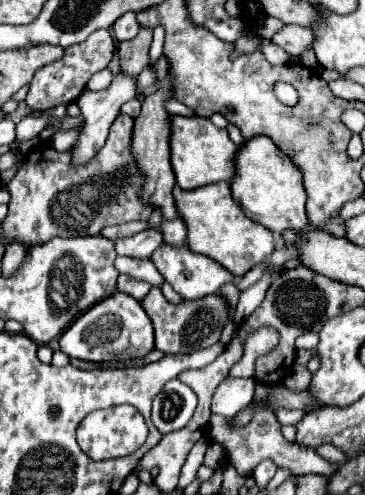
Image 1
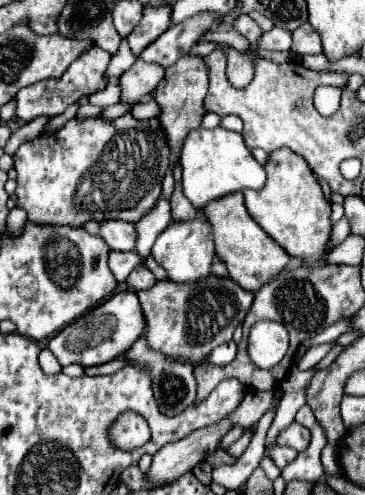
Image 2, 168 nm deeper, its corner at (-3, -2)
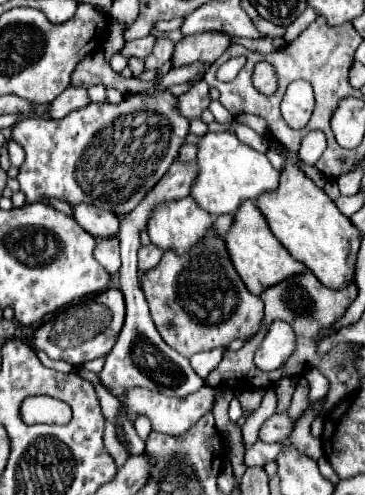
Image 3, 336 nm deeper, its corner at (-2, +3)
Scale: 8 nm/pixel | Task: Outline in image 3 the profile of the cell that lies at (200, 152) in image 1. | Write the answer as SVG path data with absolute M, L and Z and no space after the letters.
M208 132L198 142L198 156L196 156L196 176L192 182L190 196L196 200L196 204L214 214L234 214L238 204L242 200L256 200L258 194L266 190L274 190L278 186L280 172L272 168L268 158L242 144L234 132Z

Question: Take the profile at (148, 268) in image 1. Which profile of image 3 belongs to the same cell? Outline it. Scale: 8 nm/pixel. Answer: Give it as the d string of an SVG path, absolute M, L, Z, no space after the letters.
M118 238L98 240L98 246L94 250L96 260L110 272L116 274L120 270L120 250L118 250Z

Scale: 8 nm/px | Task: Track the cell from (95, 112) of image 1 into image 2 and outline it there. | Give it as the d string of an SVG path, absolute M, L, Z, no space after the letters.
M137 61L127 73L121 75L121 103L135 105L139 99L147 93L153 93L159 81L163 79L165 69L159 67L157 63L145 63Z

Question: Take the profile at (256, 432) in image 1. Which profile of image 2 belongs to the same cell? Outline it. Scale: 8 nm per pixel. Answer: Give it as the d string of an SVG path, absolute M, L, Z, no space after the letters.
M327 445L323 449L321 461L323 461L323 467L325 467L327 475L341 475L341 467L337 463L337 447L335 445Z

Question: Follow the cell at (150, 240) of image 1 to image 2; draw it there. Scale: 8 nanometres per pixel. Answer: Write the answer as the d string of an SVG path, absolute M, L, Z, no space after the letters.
M101 221L99 235L115 251L133 251L135 247L135 227L127 221Z

